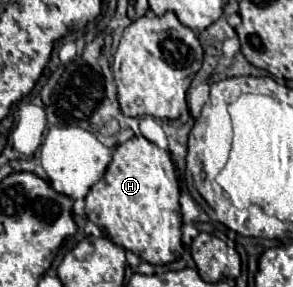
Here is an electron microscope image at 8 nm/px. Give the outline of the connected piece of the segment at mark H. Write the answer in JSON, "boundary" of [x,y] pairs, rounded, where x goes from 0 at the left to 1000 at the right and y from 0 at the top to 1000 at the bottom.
{"boundary":[[[457,474],[389,516],[382,564],[348,627],[328,634],[294,683],[287,739],[389,850],[457,878],[491,913],[573,920],[608,899],[608,878],[628,878],[608,683],[614,662],[580,537],[491,474]]]}

